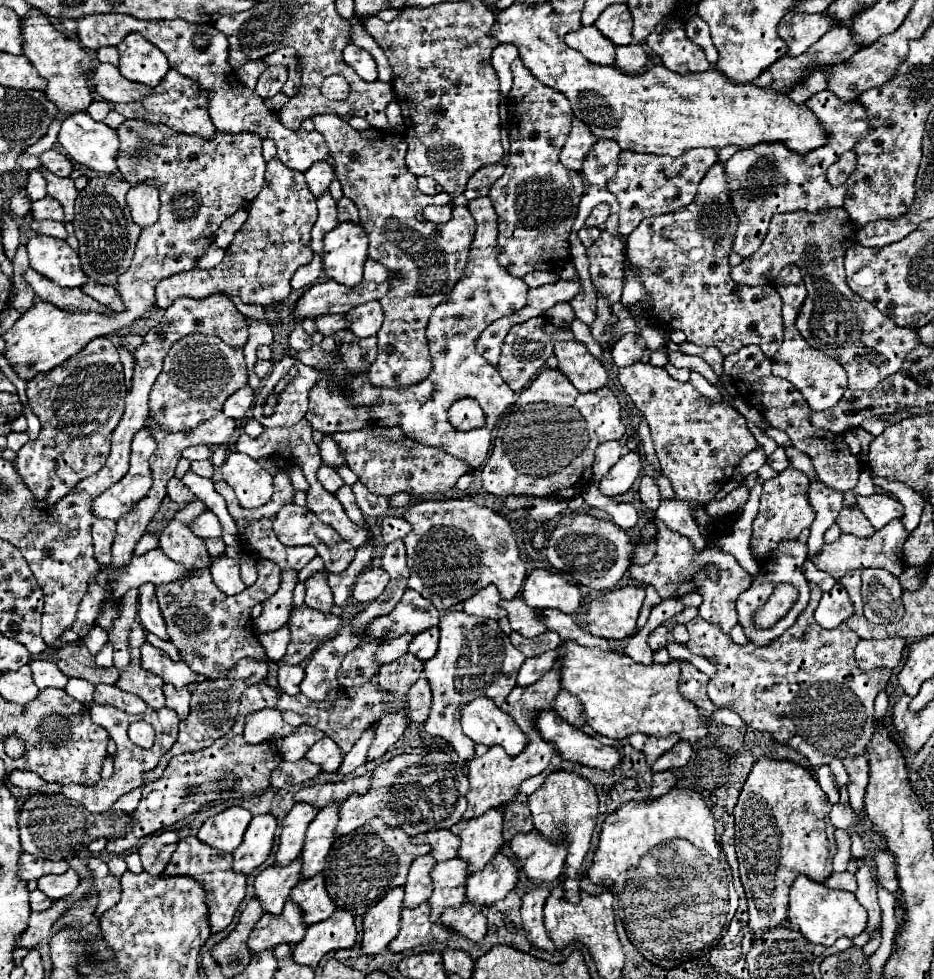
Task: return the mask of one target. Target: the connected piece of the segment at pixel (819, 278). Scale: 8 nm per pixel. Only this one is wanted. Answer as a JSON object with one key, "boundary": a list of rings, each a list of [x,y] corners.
{"boundary":[[[828,209],[828,213],[778,213],[776,217],[772,217],[770,227],[772,229],[768,229],[762,247],[754,255],[746,257],[740,265],[732,267],[730,275],[736,285],[765,285],[765,282],[775,280],[786,265],[798,265],[804,271],[808,297],[796,319],[796,327],[800,335],[808,341],[808,345],[812,345],[814,349],[822,349],[822,353],[834,357],[846,369],[850,389],[870,391],[884,377],[896,373],[896,369],[900,369],[900,365],[904,363],[904,357],[910,353],[910,349],[914,349],[914,343],[918,343],[918,333],[894,325],[890,317],[884,317],[884,313],[880,313],[872,303],[864,301],[848,287],[844,273],[844,253],[848,245],[856,243],[856,227],[848,213],[844,209]]]}

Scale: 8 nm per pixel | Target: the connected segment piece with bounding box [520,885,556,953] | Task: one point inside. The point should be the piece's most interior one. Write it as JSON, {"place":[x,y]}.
{"place":[532,909]}

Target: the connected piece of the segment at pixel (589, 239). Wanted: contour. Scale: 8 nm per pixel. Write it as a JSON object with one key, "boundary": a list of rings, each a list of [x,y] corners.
{"boundary":[[[582,227],[582,229],[578,231],[578,237],[580,237],[580,241],[584,243],[584,247],[590,247],[590,245],[600,237],[600,229],[598,229],[598,227]]]}

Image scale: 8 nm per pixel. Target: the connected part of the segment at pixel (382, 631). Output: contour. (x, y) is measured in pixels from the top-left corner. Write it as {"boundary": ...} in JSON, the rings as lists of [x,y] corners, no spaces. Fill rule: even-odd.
{"boundary":[[[406,589],[394,611],[382,619],[376,619],[370,627],[364,629],[364,633],[380,641],[400,637],[402,633],[416,635],[428,627],[438,625],[438,617],[438,609],[432,605],[432,601],[420,597],[420,593],[412,589]]]}

